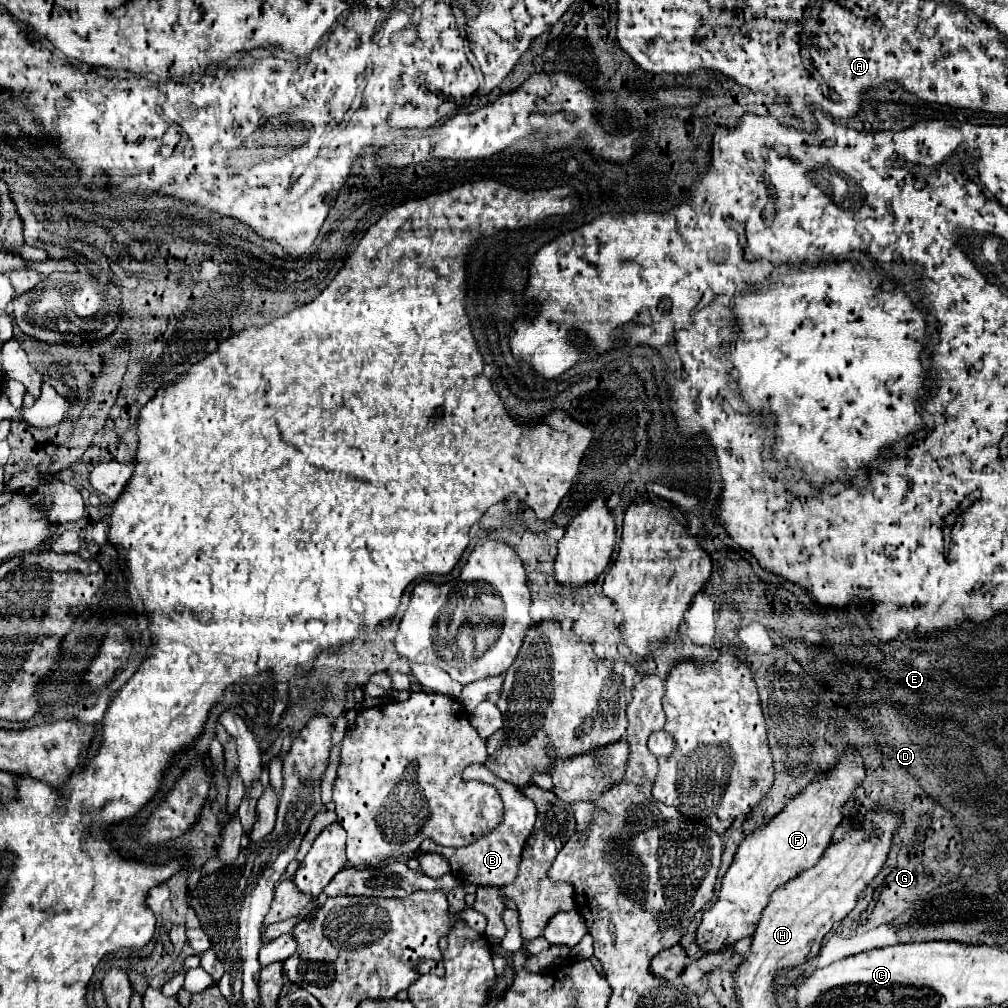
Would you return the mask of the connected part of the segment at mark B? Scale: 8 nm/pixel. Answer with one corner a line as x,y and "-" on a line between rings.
477,764
475,766
469,766
465,770
465,778
467,780
481,780
481,782
487,782
487,784
491,784
491,786
497,788
497,792
499,792
499,796
501,796
501,800
505,804
505,820
491,834
475,840
473,844
469,844
465,848
445,848
441,844
435,844
433,840
423,840
421,848
425,852
443,854
449,860
449,864
451,864
451,874
457,880
465,882
465,884
491,884
491,886
507,886
507,884
513,884
515,882
515,876
519,872
519,860
521,860
523,844
525,844
525,840
531,834
531,828
535,824
537,808
513,784
499,780
487,768
479,768

